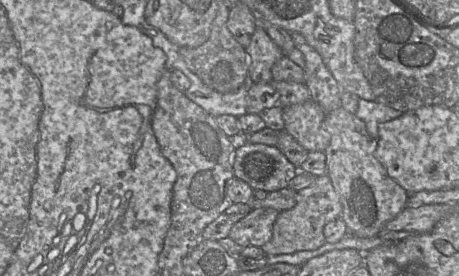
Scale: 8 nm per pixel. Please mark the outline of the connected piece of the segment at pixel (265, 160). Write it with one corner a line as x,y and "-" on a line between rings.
244,140
236,142
234,177
243,180
252,189
269,193
288,187
297,172
298,168
276,146

